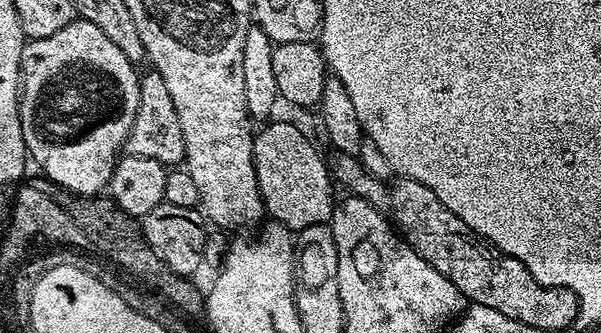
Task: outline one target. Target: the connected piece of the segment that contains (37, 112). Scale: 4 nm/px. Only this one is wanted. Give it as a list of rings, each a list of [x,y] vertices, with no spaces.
[[[74,18],[66,26],[62,26],[62,30],[58,30],[58,34],[50,34],[46,38],[38,38],[37,40],[28,40],[22,50],[22,58],[20,59],[20,125],[22,126],[22,138],[27,155],[41,168],[43,175],[51,180],[54,184],[61,184],[67,192],[77,192],[80,196],[94,196],[103,193],[107,189],[109,180],[112,179],[112,171],[116,168],[116,161],[121,155],[124,143],[128,141],[130,130],[134,126],[134,114],[138,114],[138,94],[140,93],[140,76],[138,75],[137,65],[130,62],[130,58],[126,58],[126,54],[122,54],[122,50],[118,50],[118,46],[114,46],[114,42],[110,42],[110,38],[106,38],[106,34],[102,34],[102,30],[98,30],[98,26],[94,26],[94,22],[83,18]]]

